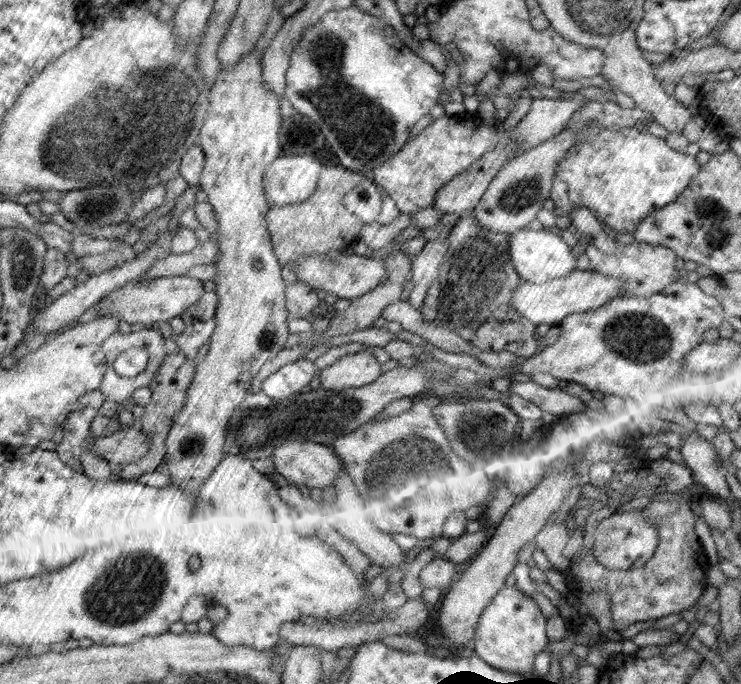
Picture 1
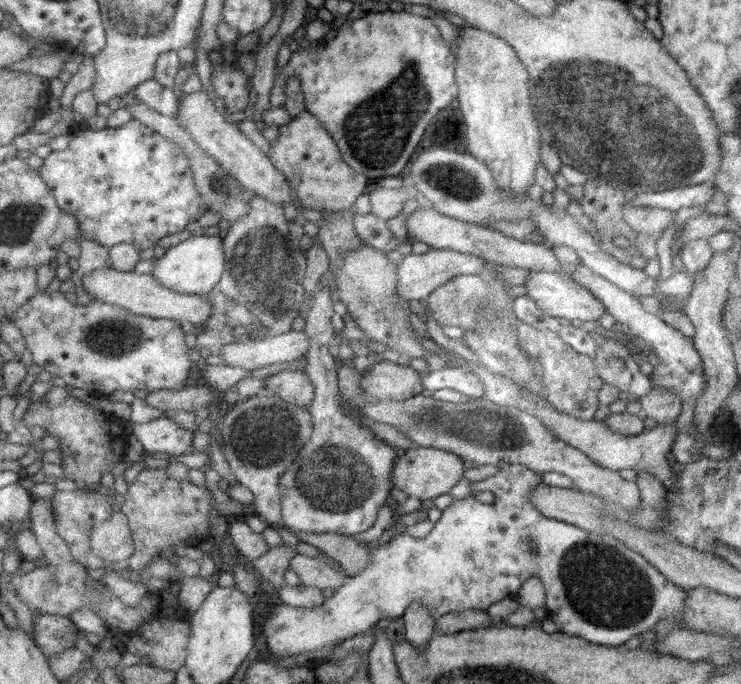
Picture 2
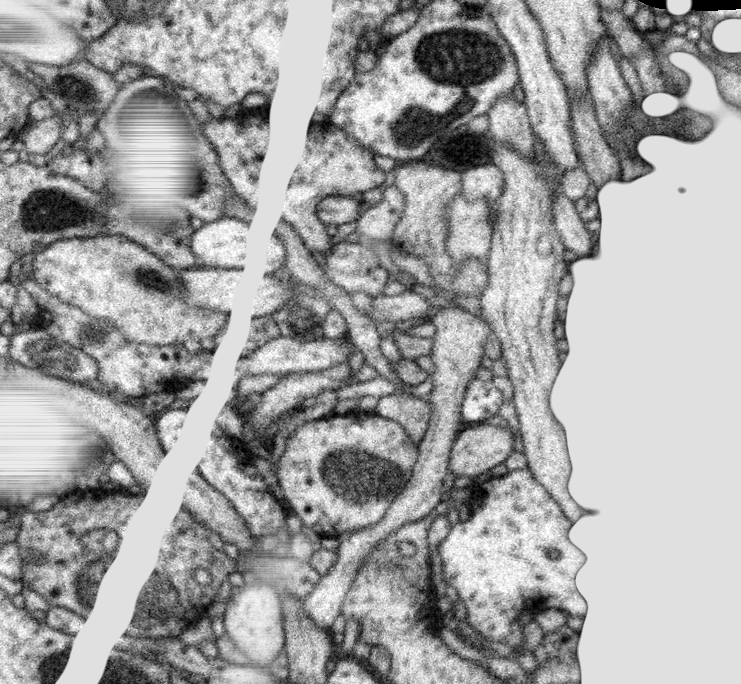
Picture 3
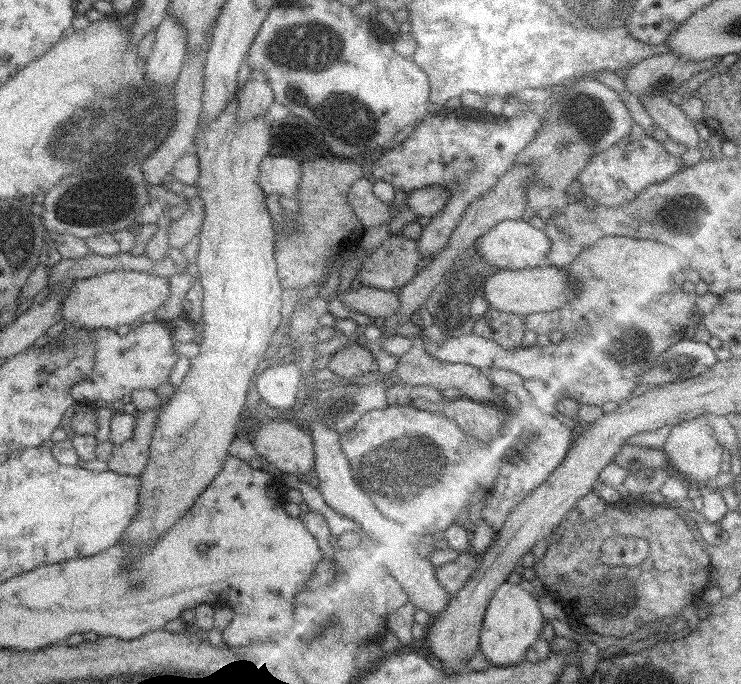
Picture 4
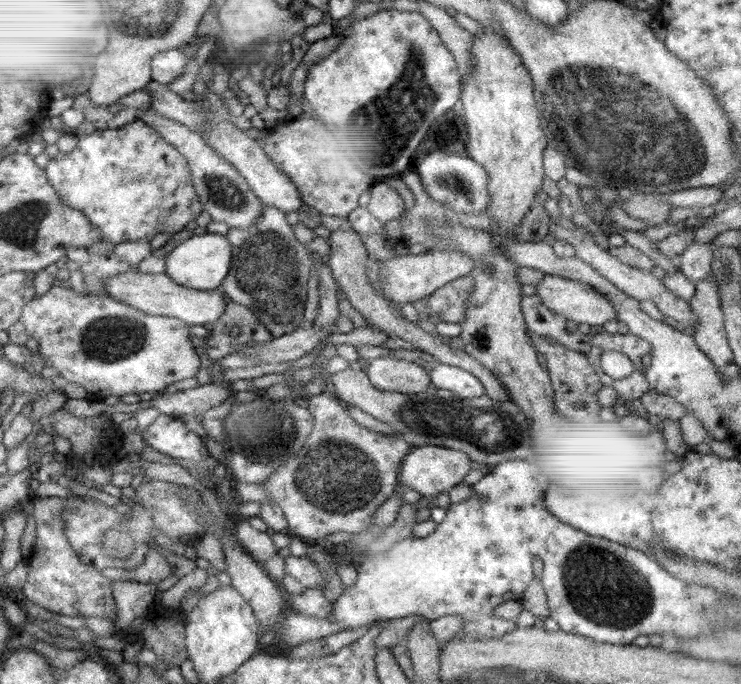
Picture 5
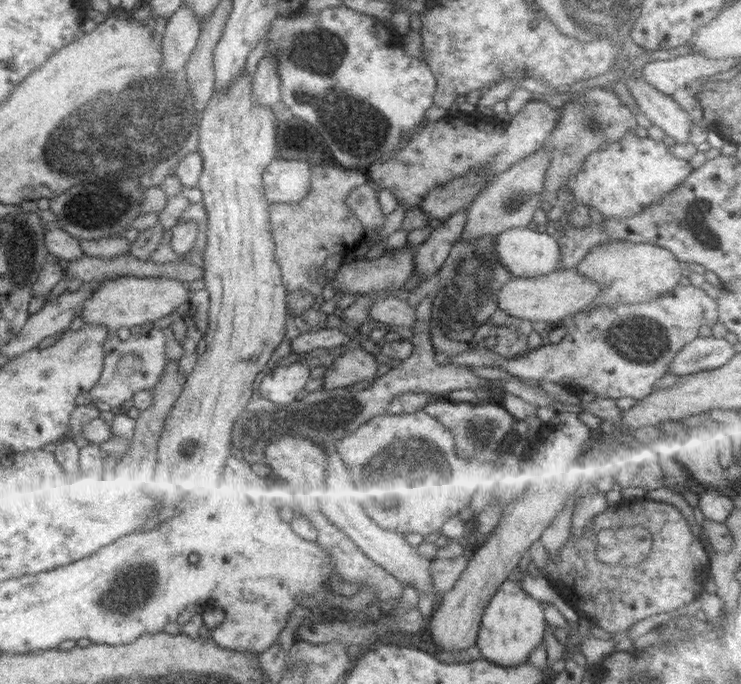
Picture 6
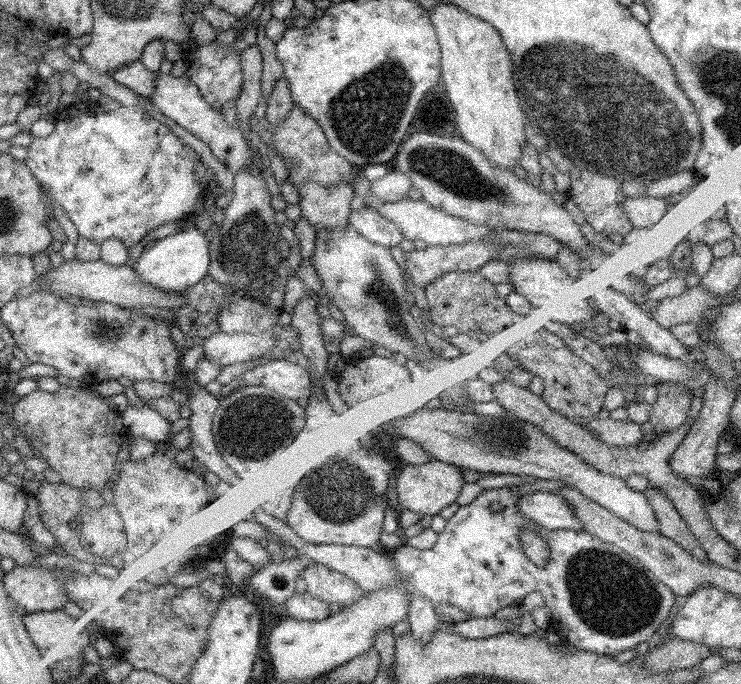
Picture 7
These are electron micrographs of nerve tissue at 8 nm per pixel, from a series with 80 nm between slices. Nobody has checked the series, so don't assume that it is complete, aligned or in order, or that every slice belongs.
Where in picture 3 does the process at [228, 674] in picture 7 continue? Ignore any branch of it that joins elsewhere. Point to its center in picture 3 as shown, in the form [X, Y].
[254, 621]

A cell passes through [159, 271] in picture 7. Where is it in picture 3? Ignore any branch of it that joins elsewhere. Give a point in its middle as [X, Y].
[228, 243]

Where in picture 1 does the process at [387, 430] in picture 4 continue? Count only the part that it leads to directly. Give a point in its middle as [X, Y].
[405, 470]

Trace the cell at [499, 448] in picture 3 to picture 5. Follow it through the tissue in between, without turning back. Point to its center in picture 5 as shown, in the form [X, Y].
[429, 471]

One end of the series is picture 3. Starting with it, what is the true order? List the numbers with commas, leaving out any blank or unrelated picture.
3, 4, 6, 1, 5, 2, 7

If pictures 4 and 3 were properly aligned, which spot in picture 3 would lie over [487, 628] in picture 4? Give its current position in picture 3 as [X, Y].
[276, 632]

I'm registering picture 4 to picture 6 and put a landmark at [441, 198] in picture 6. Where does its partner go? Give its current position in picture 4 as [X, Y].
[439, 194]

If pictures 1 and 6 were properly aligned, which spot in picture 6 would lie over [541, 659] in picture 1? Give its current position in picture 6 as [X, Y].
[542, 658]

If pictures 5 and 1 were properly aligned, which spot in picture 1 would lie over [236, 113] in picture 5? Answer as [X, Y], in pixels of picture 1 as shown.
[512, 111]

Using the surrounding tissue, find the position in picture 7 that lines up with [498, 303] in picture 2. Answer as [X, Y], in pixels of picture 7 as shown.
[496, 300]

